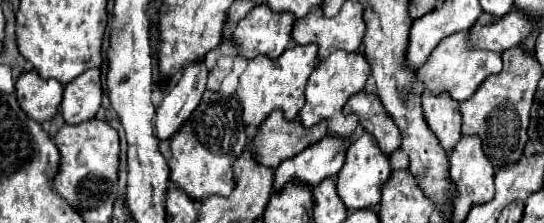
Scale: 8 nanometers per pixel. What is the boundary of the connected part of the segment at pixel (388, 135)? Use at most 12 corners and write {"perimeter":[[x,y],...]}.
{"perimeter":[[359,91],[343,107],[357,113],[383,153],[401,145],[401,133],[375,93]]}

